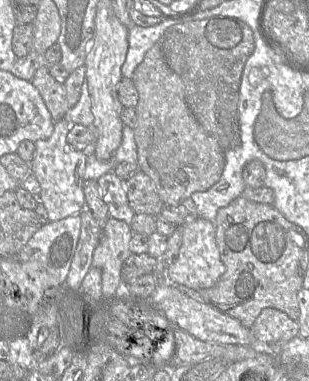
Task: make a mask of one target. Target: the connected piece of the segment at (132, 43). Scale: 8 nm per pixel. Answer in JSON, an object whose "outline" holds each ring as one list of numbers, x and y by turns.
{"outline":[[163,20,150,27,131,25,128,32,128,51,121,67,122,77,132,79,135,69,143,61,146,52,159,41,168,27,176,23,178,21]]}

